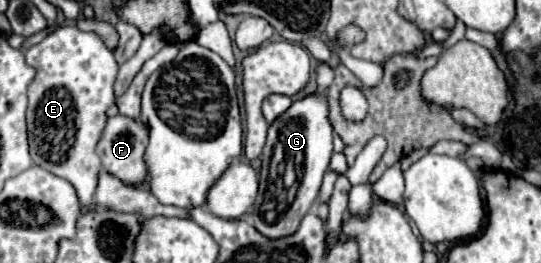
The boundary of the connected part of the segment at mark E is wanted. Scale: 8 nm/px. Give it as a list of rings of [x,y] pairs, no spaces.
[[[65,26],[31,46],[25,52],[25,62],[37,70],[29,86],[27,108],[31,158],[43,170],[71,182],[77,190],[79,204],[89,206],[101,168],[95,144],[107,122],[105,110],[115,104],[113,84],[119,66],[113,52],[95,32],[81,32],[77,26]]]

